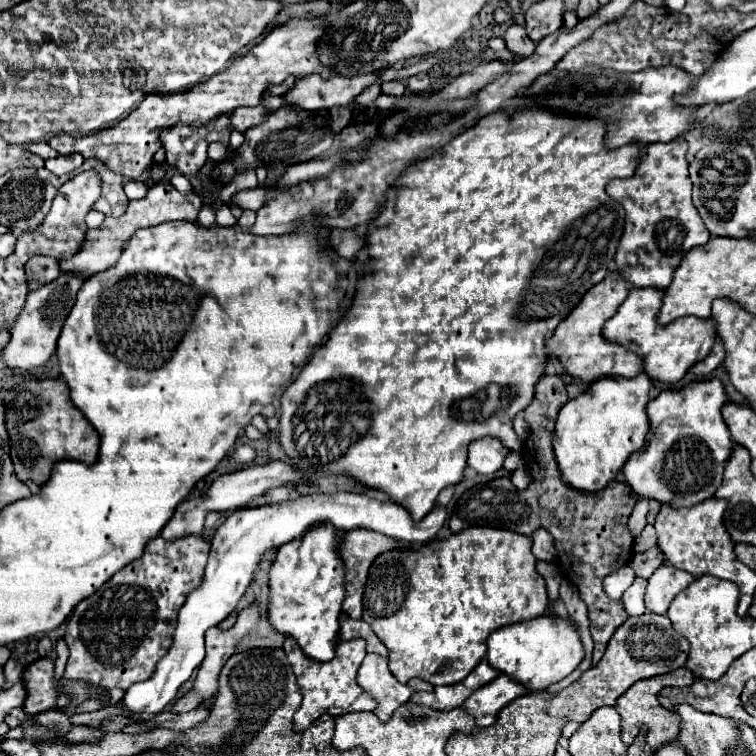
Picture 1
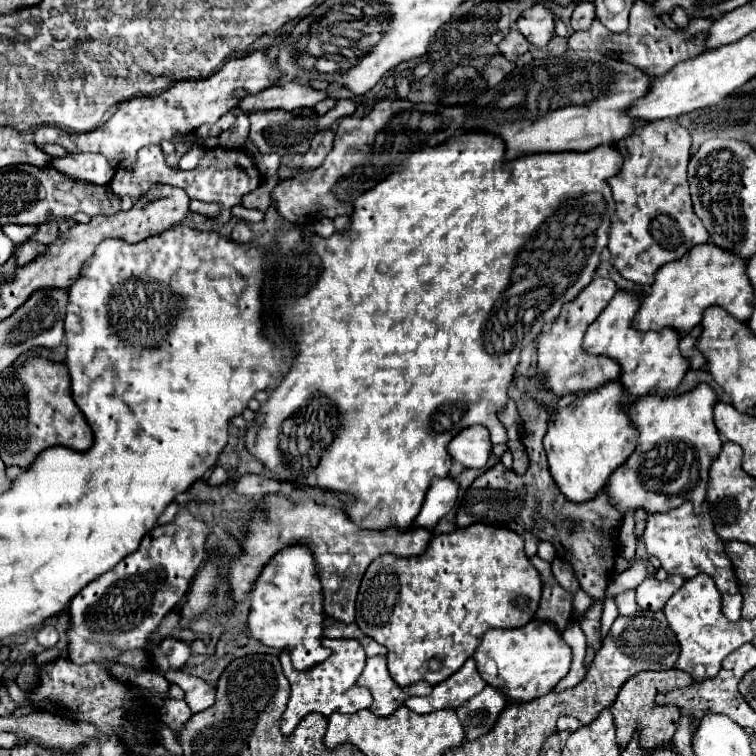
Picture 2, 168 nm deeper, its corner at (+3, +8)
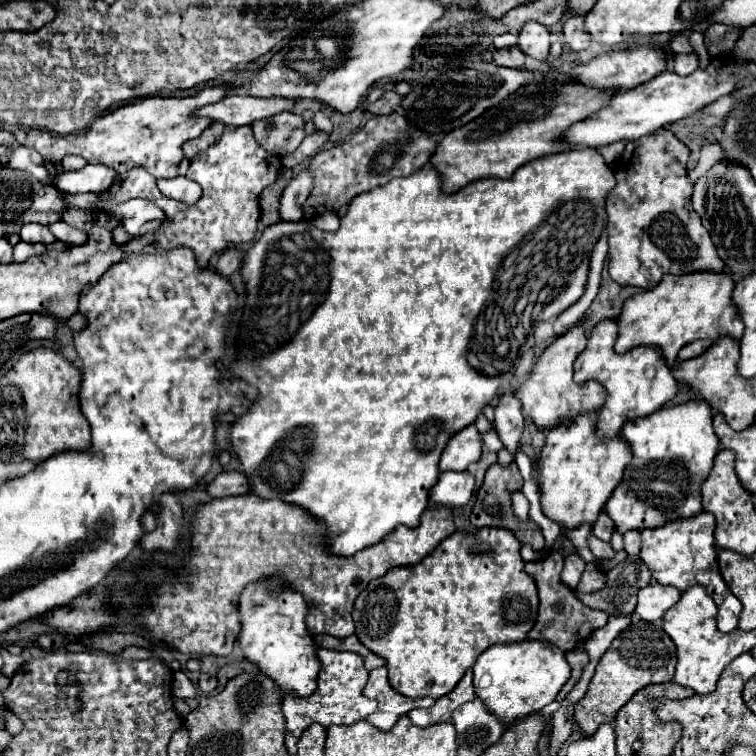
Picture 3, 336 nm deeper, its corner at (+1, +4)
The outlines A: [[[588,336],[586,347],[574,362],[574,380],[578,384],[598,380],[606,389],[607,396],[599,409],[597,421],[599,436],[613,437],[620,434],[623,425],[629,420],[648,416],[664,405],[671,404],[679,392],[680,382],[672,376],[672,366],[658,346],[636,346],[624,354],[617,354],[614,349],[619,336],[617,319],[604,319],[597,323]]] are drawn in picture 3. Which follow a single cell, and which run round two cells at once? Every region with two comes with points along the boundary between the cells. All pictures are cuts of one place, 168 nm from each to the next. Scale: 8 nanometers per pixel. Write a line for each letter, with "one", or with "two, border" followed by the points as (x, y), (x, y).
A: one

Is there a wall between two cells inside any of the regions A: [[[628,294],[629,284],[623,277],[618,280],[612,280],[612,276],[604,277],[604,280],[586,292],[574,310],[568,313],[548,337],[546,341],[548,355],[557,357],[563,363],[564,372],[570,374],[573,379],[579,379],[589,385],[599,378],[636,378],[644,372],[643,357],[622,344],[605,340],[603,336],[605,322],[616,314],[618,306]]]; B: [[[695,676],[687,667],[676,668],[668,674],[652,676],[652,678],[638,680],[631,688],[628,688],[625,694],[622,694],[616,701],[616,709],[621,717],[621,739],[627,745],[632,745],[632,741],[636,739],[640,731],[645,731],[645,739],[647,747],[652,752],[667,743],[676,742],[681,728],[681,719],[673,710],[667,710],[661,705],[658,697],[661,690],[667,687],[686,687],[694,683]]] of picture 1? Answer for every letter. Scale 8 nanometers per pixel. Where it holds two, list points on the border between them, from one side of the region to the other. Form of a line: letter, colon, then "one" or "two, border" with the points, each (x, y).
A: one
B: one

